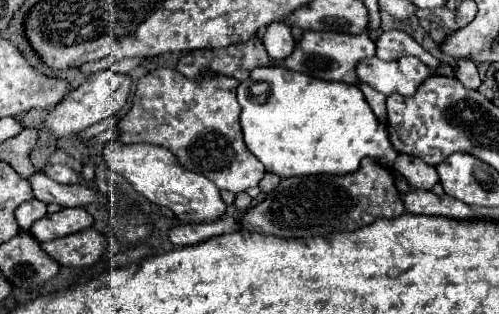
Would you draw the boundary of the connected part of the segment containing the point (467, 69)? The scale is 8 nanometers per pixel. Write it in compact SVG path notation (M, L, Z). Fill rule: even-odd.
M458 58L458 70L456 70L456 78L466 86L466 88L478 88L480 86L480 76L478 76L478 70L474 66L472 60L468 58Z

